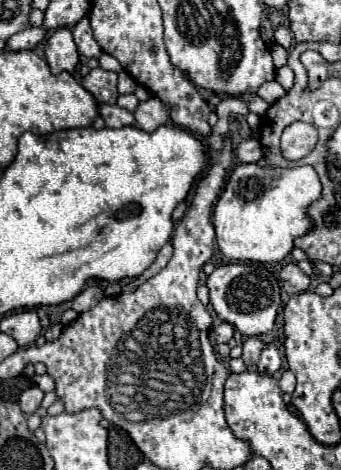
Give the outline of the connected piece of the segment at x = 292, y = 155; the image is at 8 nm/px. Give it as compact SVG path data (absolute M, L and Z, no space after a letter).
M296 121L296 123L288 125L282 133L282 145L280 145L282 155L290 161L298 161L312 151L316 141L318 141L316 127L310 123Z

